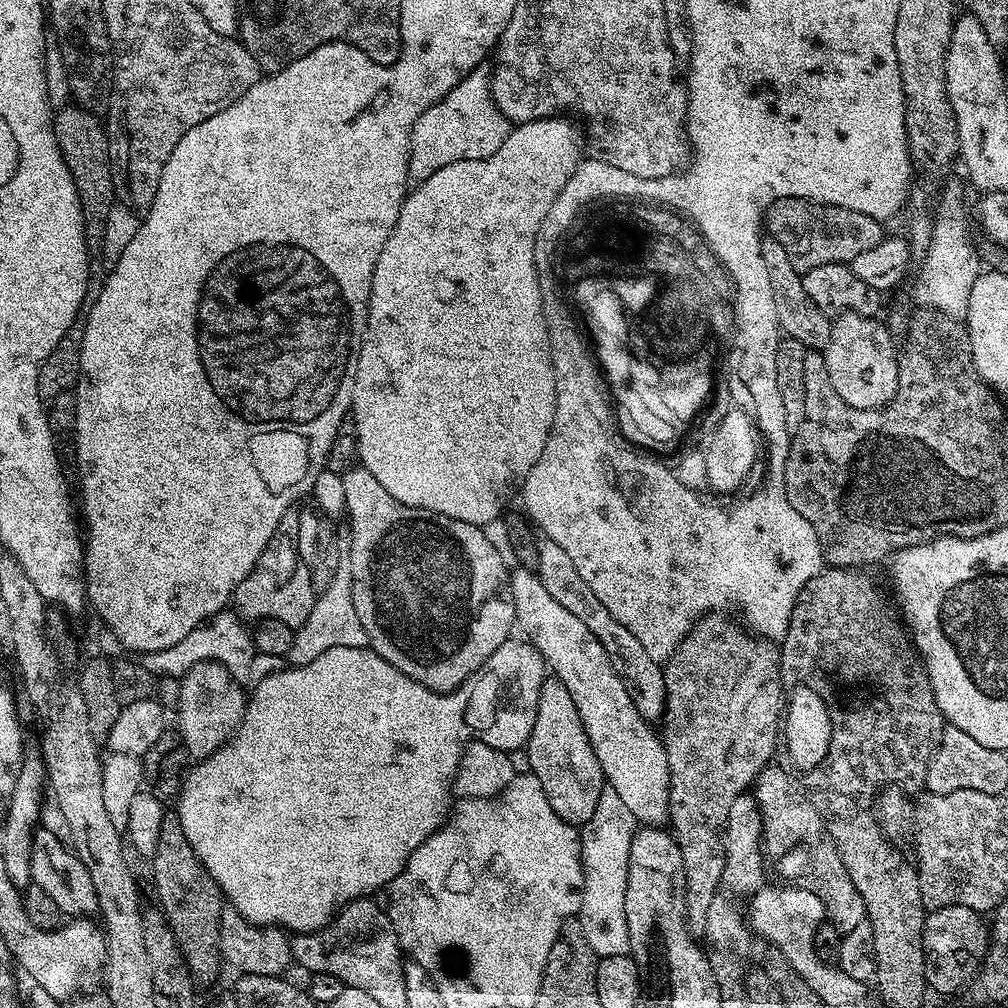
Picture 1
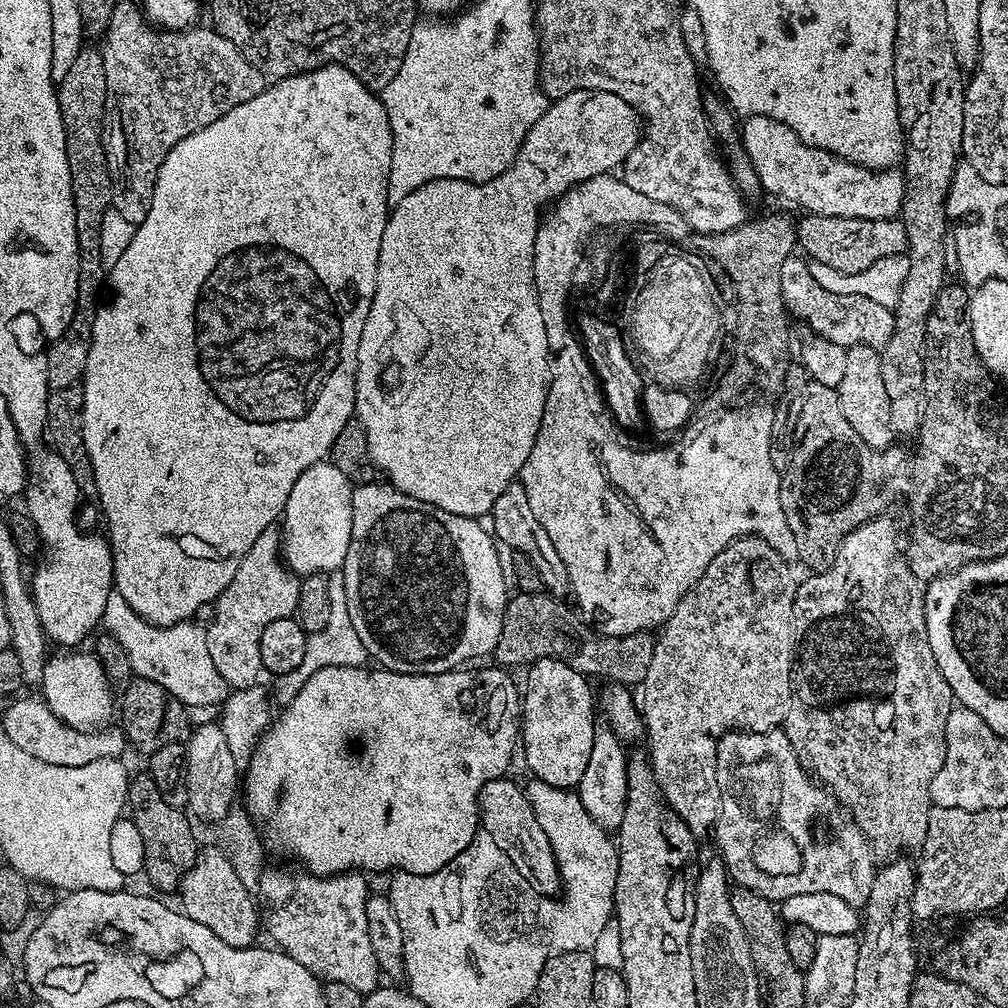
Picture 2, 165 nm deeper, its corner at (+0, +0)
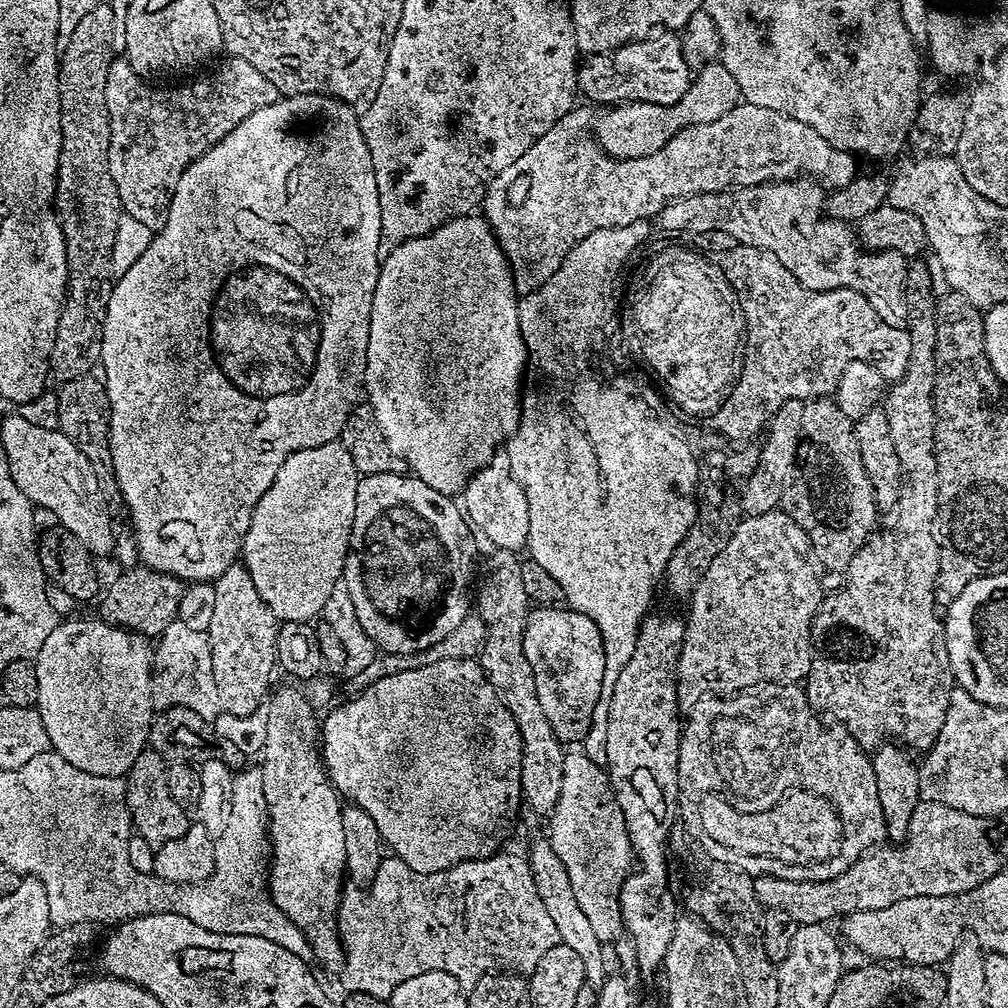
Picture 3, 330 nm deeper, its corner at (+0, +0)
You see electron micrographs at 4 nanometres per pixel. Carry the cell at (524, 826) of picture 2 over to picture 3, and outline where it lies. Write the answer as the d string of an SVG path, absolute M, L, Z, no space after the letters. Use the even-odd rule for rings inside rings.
M544 838L533 842L532 849L526 852L526 859L544 912L550 914L550 922L554 922L557 941L570 946L570 950L578 954L578 959L582 961L584 983L594 989L600 988L610 974L606 951L604 952L605 945L598 938L598 934L594 934L592 920L586 918L586 914L582 914L582 906L578 906L578 898L574 894L574 888L570 886L570 876L562 866L559 852L552 847L551 839Z

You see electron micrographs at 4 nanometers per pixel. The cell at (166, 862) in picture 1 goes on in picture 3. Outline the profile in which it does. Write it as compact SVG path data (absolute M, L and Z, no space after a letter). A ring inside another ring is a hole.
M143 750L130 766L125 784L125 802L128 804L129 818L135 831L147 844L159 846L181 838L190 825L189 813L170 794L170 782L166 779L169 761L157 752Z

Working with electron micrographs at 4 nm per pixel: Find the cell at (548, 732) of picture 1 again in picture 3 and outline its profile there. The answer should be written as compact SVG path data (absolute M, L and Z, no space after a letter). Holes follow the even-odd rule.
M567 606L537 607L524 621L524 653L534 670L538 702L550 721L550 730L561 744L579 745L590 730L594 706L602 694L606 658L600 631L592 620Z

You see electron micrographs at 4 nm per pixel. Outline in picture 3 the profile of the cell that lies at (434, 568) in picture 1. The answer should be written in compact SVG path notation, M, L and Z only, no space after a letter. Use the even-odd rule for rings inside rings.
M361 475L342 582L350 594L350 602L354 602L354 614L358 614L362 630L366 630L381 653L418 654L441 642L469 616L474 604L474 577L478 572L475 539L477 537L461 505L453 497L443 496L438 490L426 486L426 482L417 476ZM428 504L448 504L448 552L456 552L456 560L448 560L448 572L444 572L444 556L440 556L440 544L436 544L436 536L432 536L432 516L436 516L436 512L432 512ZM436 596L456 596L456 600L460 600L460 608L428 608L428 600L436 600Z

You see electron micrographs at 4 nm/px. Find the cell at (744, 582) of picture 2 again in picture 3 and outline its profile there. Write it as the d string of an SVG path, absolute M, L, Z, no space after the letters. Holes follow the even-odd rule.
M778 515L741 522L730 542L702 575L687 605L680 665L676 667L679 687L700 692L696 694L724 694L727 688L751 689L748 688L751 684L783 686L803 681L814 655L812 619L822 599L819 575L811 542L797 522Z

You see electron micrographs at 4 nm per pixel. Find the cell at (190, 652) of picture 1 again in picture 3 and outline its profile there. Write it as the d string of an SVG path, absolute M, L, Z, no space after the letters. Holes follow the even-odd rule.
M178 618L160 633L152 654L152 702L160 710L194 710L194 714L209 722L220 715L218 686L214 686L214 662L210 658L207 632L190 630Z

